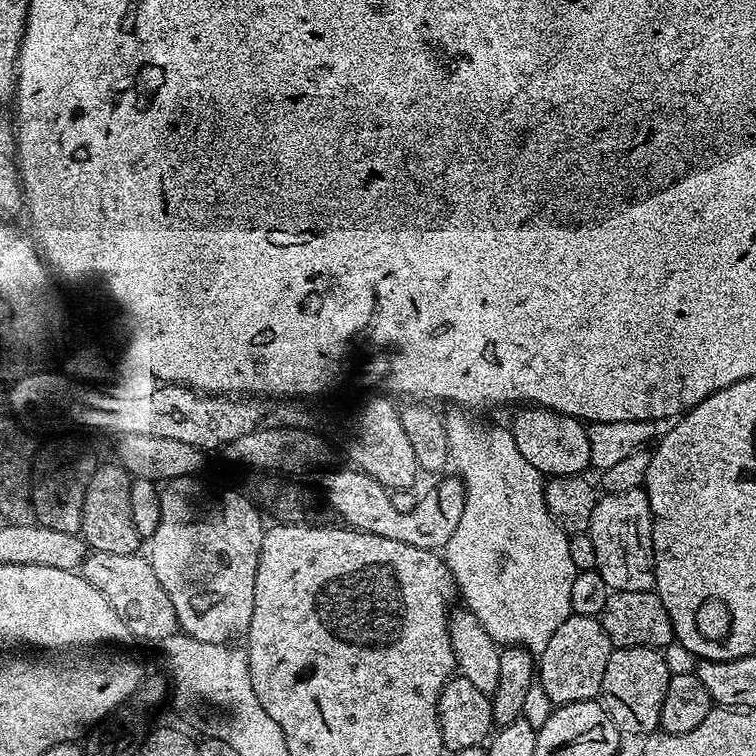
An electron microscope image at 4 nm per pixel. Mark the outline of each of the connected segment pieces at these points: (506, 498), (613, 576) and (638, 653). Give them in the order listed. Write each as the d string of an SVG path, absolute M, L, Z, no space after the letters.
M452 408L448 411L450 412L446 412L443 415L444 425L446 426L448 459L451 465L456 464L457 469L455 471L458 473L464 485L465 508L464 512L462 512L460 522L456 526L456 530L454 530L454 534L452 534L450 541L448 541L448 544L443 549L442 555L447 562L449 570L451 570L452 576L455 578L457 591L461 599L463 600L464 598L465 604L463 605L467 608L467 611L474 613L475 617L478 618L478 622L482 623L482 628L494 638L496 643L507 647L521 647L531 655L539 656L544 652L546 644L553 637L554 631L558 630L559 626L562 626L562 622L571 615L572 611L572 607L570 606L571 587L574 584L574 578L578 569L574 566L573 558L570 557L569 535L554 522L553 516L546 510L544 494L545 479L519 453L518 446L514 444L511 429L482 422L480 420L483 419L475 418L471 413L460 408Z
M643 487L601 495L594 506L587 536L594 542L595 571L602 574L602 582L613 592L650 592L656 587L656 563L652 553L652 511Z
M613 648L610 662L606 662L606 674L602 674L602 686L598 697L606 714L616 729L625 737L648 738L660 727L662 702L666 698L666 686L674 675L664 661L665 653L659 648Z

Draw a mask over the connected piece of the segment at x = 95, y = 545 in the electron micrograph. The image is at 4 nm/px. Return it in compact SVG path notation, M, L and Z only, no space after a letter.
M118 462L101 463L86 486L86 494L82 498L82 526L79 535L83 536L85 544L94 552L106 554L137 554L141 551L142 537L134 530L134 517L130 515L130 486L133 477Z

